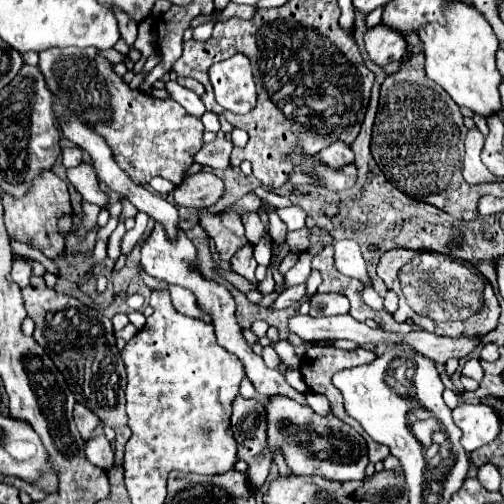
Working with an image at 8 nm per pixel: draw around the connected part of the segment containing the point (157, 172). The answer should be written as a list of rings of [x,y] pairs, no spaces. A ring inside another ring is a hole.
[[[48,48],[48,50],[40,52],[38,68],[44,74],[46,86],[54,94],[56,102],[68,106],[70,114],[74,114],[80,122],[84,122],[90,130],[94,130],[96,134],[100,134],[108,142],[108,146],[114,154],[114,162],[122,170],[126,170],[136,184],[146,186],[154,176],[162,176],[176,186],[182,182],[182,174],[192,164],[192,156],[204,144],[202,142],[204,126],[202,126],[200,118],[190,116],[172,98],[160,100],[160,98],[154,98],[150,94],[144,94],[142,90],[132,90],[114,72],[112,62],[106,60],[104,56],[100,56],[96,48]]]

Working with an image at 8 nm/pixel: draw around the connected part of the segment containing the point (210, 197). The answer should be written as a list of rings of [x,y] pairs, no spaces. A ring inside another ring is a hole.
[[[198,172],[186,178],[174,192],[174,204],[178,206],[194,206],[194,208],[208,208],[214,206],[216,200],[222,196],[224,184],[212,172]]]

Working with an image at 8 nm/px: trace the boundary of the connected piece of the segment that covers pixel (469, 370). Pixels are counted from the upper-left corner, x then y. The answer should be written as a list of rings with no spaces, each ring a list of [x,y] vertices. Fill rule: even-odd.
[[[475,358],[469,359],[462,369],[462,375],[472,378],[480,383],[484,376],[480,360]]]

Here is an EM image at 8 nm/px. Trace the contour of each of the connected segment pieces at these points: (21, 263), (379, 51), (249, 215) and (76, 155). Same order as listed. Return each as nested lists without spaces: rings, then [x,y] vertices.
[[[16,254],[14,262],[12,262],[12,280],[14,280],[14,282],[20,286],[20,288],[22,288],[22,286],[26,286],[26,284],[28,284],[30,276],[32,276],[30,260],[28,260],[26,256]]]
[[[376,24],[366,32],[364,44],[370,60],[374,60],[380,66],[400,60],[406,52],[404,36],[396,34],[396,30],[388,30],[388,26],[382,26],[382,24]]]
[[[244,212],[241,216],[242,223],[245,228],[245,235],[250,242],[260,242],[262,238],[268,236],[266,224],[260,220],[260,216],[256,212]]]
[[[78,146],[64,148],[64,150],[62,150],[62,162],[64,162],[66,168],[78,166],[78,164],[82,162],[82,148],[78,148]]]

